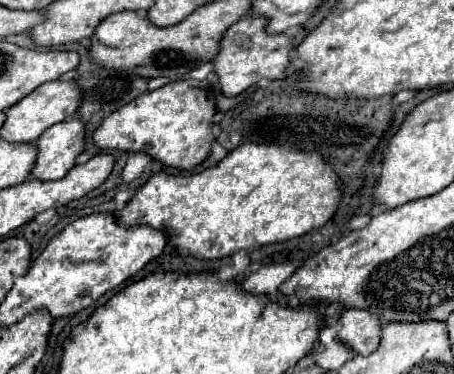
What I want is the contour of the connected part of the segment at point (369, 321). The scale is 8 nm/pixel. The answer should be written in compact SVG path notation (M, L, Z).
M344 310L338 338L358 354L372 354L380 344L382 320L370 310Z

